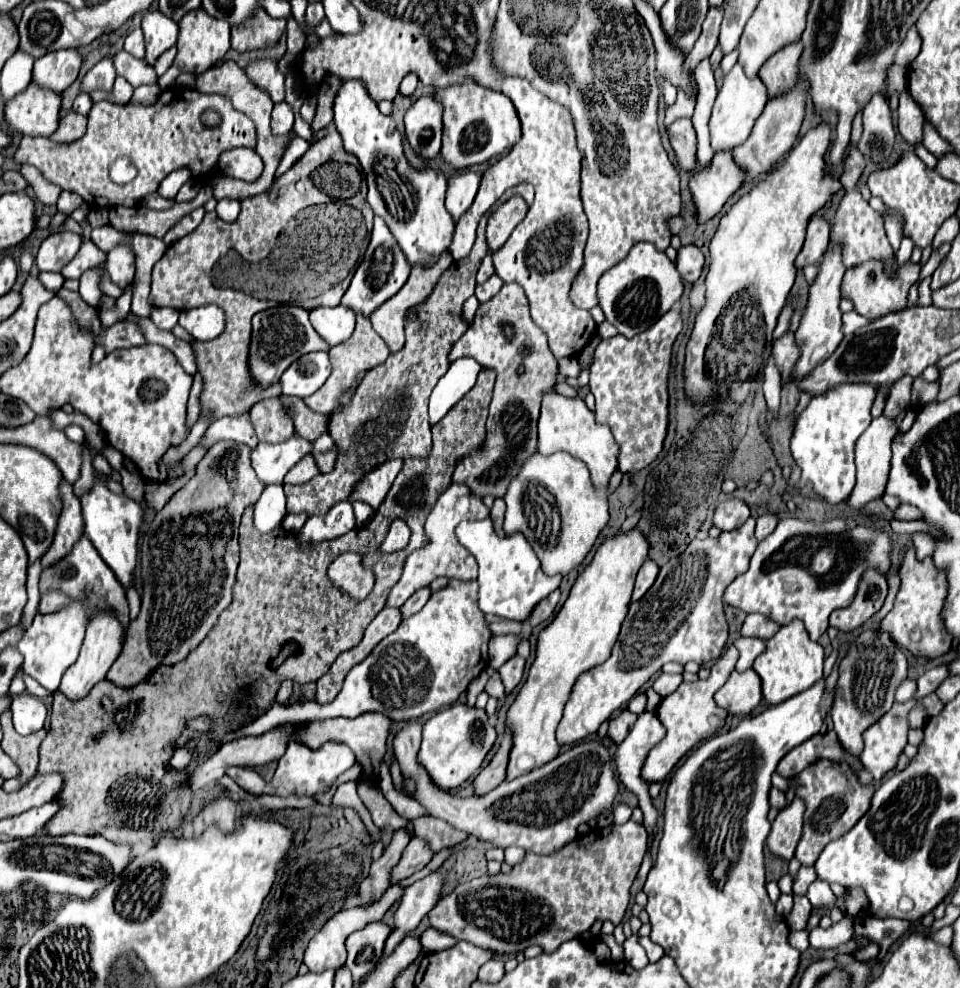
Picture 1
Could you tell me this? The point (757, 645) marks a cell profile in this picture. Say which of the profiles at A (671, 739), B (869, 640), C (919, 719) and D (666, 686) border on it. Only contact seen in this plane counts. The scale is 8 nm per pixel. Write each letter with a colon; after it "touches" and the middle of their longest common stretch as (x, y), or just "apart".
A: touches (737, 656)
B: apart
C: apart
D: apart

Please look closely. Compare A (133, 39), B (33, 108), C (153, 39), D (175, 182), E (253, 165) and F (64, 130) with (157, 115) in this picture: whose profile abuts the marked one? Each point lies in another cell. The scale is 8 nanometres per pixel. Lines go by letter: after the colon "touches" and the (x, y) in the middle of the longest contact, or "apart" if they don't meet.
A: apart
B: touches (33, 136)
C: apart
D: touches (175, 170)
E: touches (232, 148)
F: touches (73, 140)

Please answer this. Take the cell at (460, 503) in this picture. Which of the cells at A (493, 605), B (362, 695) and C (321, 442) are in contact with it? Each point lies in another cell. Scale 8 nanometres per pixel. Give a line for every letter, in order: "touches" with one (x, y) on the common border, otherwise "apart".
A: touches (465, 546)
B: touches (461, 578)
C: apart

